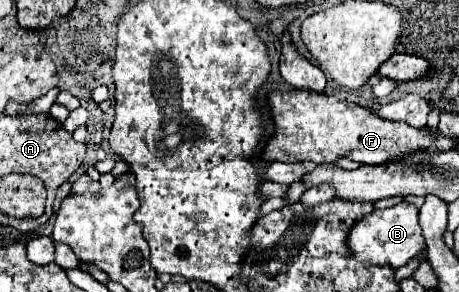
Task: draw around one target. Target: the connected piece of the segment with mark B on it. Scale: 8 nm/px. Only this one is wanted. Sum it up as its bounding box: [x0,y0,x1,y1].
[347,203,425,269]

